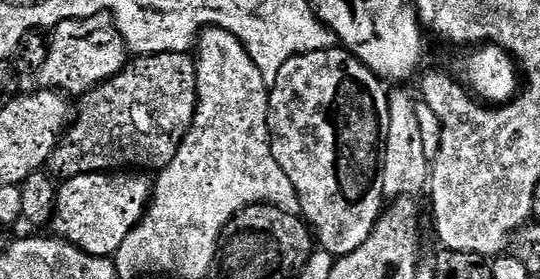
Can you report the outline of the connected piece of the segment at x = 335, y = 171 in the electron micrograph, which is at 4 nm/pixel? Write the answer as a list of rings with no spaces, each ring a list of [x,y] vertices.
[[[335,48],[298,54],[292,60],[288,60],[288,64],[284,64],[284,68],[280,68],[270,90],[270,143],[274,149],[274,155],[280,168],[284,168],[288,180],[292,180],[294,190],[300,199],[300,207],[302,206],[301,213],[304,215],[305,221],[312,227],[321,249],[327,250],[329,254],[335,256],[356,252],[356,248],[360,248],[360,244],[364,244],[364,240],[368,240],[368,236],[372,236],[375,224],[384,213],[382,202],[385,203],[388,198],[384,190],[384,163],[386,147],[390,145],[392,123],[390,120],[390,96],[387,87],[382,86],[385,86],[383,79],[368,69],[355,54],[345,48]]]

